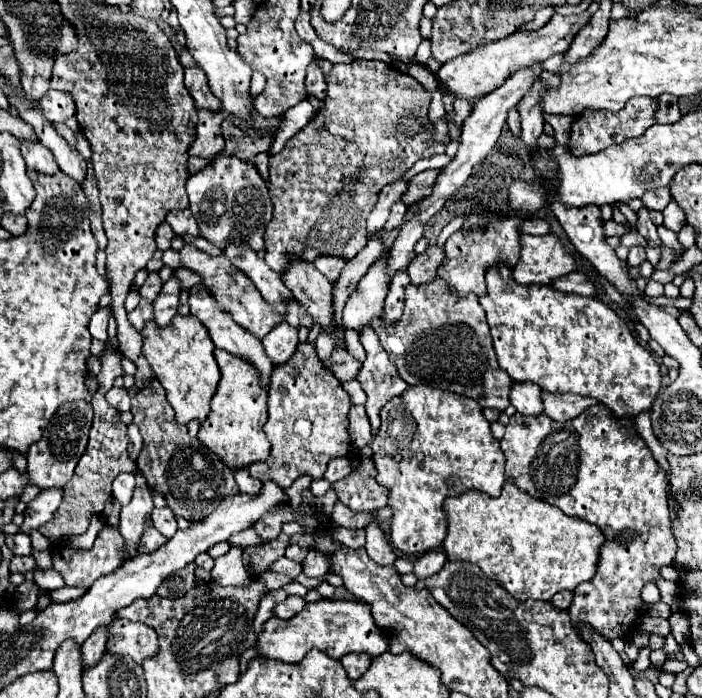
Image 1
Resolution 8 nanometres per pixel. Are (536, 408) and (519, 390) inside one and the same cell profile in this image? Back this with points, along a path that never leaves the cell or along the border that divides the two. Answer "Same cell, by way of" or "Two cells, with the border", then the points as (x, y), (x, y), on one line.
Same cell, by way of (532, 396)

